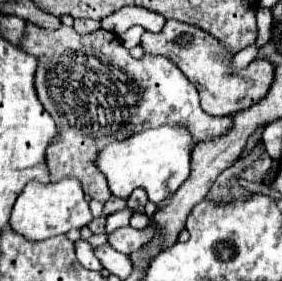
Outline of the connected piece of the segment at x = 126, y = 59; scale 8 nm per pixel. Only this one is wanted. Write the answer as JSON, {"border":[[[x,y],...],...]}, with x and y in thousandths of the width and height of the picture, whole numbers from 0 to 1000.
{"border":[[[96,82],[82,110],[82,139],[67,153],[67,174],[89,181],[96,196],[131,203],[131,253],[124,253],[124,324],[167,402],[195,423],[202,438],[202,480],[188,488],[181,516],[167,523],[160,566],[167,566],[167,601],[181,623],[181,644],[216,644],[238,630],[266,630],[287,644],[294,680],[358,722],[372,722],[394,701],[394,680],[379,665],[379,644],[365,623],[351,623],[351,601],[337,594],[337,552],[394,502],[443,495],[450,480],[535,452],[571,452],[571,445],[628,445],[663,452],[691,488],[713,502],[762,495],[770,480],[805,473],[805,459],[826,452],[819,416],[748,416],[734,409],[713,374],[706,374],[706,331],[684,295],[613,231],[599,210],[578,203],[543,203],[514,196],[500,217],[472,210],[457,181],[422,153],[415,125],[351,103],[330,110],[323,125],[273,125],[259,96],[216,89],[195,110],[131,96],[117,82]]]}

